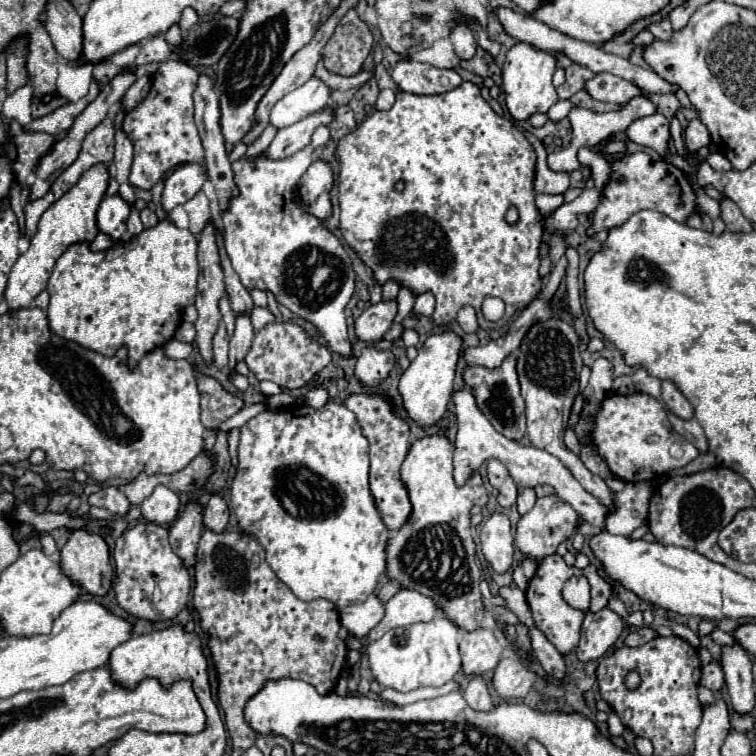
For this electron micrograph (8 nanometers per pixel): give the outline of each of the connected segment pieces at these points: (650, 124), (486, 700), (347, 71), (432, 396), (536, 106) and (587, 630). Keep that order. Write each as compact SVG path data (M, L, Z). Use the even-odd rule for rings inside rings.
M652 114L646 118L634 120L626 128L626 136L630 142L636 142L640 146L654 148L660 156L668 152L668 140L670 140L670 126L668 120L662 114Z
M480 676L472 678L470 684L466 686L464 700L468 702L468 706L472 710L478 710L478 712L488 712L488 710L494 708L492 700L490 700L490 694L488 694L488 688L486 688L486 682Z
M348 10L348 14L336 26L334 36L324 46L324 66L334 74L354 76L362 70L372 44L374 38L366 22L358 18L356 10Z
M454 332L432 334L424 340L422 348L418 350L418 356L400 376L398 392L402 396L402 406L420 428L430 428L444 416L448 400L452 396L452 382L456 376L456 362L460 358L460 350L462 340Z
M516 42L508 52L502 66L502 78L504 78L504 92L506 92L506 108L512 114L512 118L526 120L536 112L548 112L548 108L558 100L556 88L552 84L552 76L556 70L556 54L538 50L532 44Z
M608 608L600 612L586 612L580 632L580 644L576 648L578 660L588 662L602 658L606 650L622 634L622 630L624 630L624 622L616 612Z

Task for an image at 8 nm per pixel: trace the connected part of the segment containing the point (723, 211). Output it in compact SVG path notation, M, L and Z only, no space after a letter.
M728 198L720 200L720 218L724 220L724 224L730 232L748 232L748 230L752 230L752 224L744 218L740 208Z

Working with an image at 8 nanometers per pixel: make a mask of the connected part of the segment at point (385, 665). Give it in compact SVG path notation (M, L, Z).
M436 616L424 624L394 628L368 646L362 646L362 642L354 638L354 646L366 652L374 678L382 686L398 692L410 692L420 686L444 686L460 672L458 626L444 616Z

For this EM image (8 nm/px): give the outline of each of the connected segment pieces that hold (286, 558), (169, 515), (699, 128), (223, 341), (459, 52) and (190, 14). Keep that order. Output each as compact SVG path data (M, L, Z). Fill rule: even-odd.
M328 402L322 408L292 406L282 412L264 410L240 430L238 468L230 486L230 502L240 528L260 542L266 550L266 562L300 600L326 598L338 608L364 602L386 572L384 546L388 530L372 502L368 488L368 440L360 434L354 414L336 402ZM304 468L310 474L296 474Z
M158 486L142 504L142 516L144 520L148 522L154 522L154 524L172 524L178 516L178 510L180 510L180 498L176 492L172 492L170 488L166 486Z
M694 118L688 122L684 130L684 142L686 142L688 152L696 152L698 148L710 144L710 132L698 118Z
M220 324L216 336L214 336L214 364L224 370L228 366L228 334L224 324Z
M458 22L458 24L452 28L452 32L450 32L450 40L452 40L452 44L454 44L456 56L460 56L460 58L464 58L464 60L470 60L470 58L476 54L478 44L476 44L476 38L474 38L472 30L470 30L466 24Z
M186 8L186 10L182 12L182 18L180 18L178 26L180 26L182 30L190 30L196 22L198 22L198 14L196 14L196 10L194 10L194 8Z

